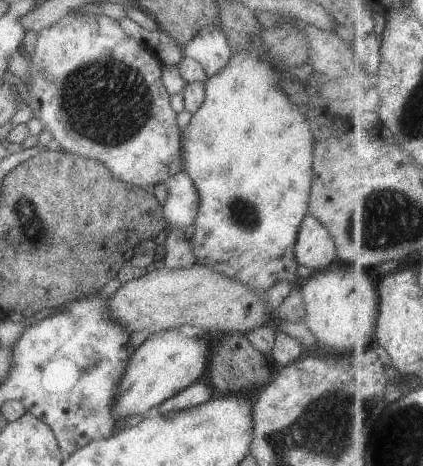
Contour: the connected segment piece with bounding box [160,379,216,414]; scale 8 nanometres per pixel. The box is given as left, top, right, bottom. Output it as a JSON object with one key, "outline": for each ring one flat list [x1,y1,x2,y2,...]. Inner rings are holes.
{"outline":[[200,379,189,388,160,404,160,411,162,414,166,414,200,406,200,404,210,402,216,395,215,393,216,391,207,383,206,379]]}

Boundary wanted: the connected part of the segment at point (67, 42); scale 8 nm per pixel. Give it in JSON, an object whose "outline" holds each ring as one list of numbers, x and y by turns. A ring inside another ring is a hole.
{"outline":[[68,14,58,20,56,24,53,24,49,28,40,30,37,34,36,48,34,48,34,54,28,57,29,61,29,75,28,81,24,84,28,88,30,96,30,106,32,110,32,118,37,118,42,123,44,132,50,132,50,136,56,140,56,144,62,148,62,150,70,152,72,154,78,154,85,158,94,159,95,161,102,162,102,165,106,166,110,173,123,183,138,186,142,189,151,189,154,185,166,182,168,178,175,176,182,169,182,138,181,128,178,126,177,114,170,106,170,94,164,87,162,82,162,68,163,63,153,54,153,50,146,42,137,42,132,36,128,36,126,32,121,28,118,21,108,16,100,15,75,15]]}

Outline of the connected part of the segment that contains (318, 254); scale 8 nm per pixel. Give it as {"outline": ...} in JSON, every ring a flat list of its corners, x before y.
{"outline":[[310,214,300,226,295,258,300,266,306,266,314,273,328,268,332,262,338,262,334,240,326,228]]}

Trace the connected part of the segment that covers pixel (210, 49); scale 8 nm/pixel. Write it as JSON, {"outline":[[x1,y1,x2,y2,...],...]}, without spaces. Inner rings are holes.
{"outline":[[204,26,182,48,185,56,194,58,204,68,206,78,226,68,233,56,226,34,218,26]]}

